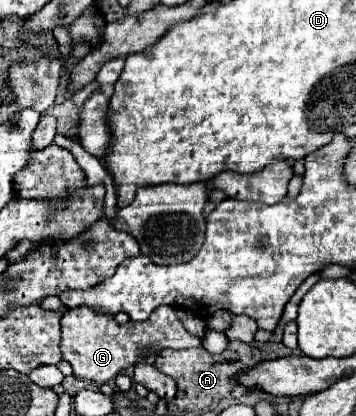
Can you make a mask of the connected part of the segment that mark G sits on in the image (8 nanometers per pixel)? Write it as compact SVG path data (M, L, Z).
M159 306L151 312L151 316L143 322L127 322L119 326L113 316L101 316L99 312L93 312L91 308L73 308L63 314L61 318L61 352L63 360L67 360L73 366L73 374L95 382L95 384L105 384L107 380L115 378L121 370L127 366L133 366L137 356L141 354L141 348L153 346L159 350L163 348L173 348L173 350L183 350L183 348L195 348L201 346L201 340L197 336L191 336L173 306Z

